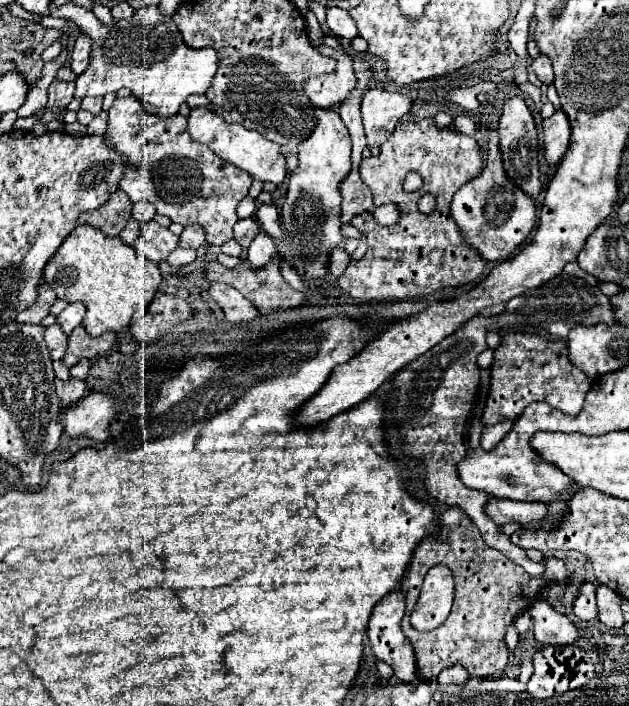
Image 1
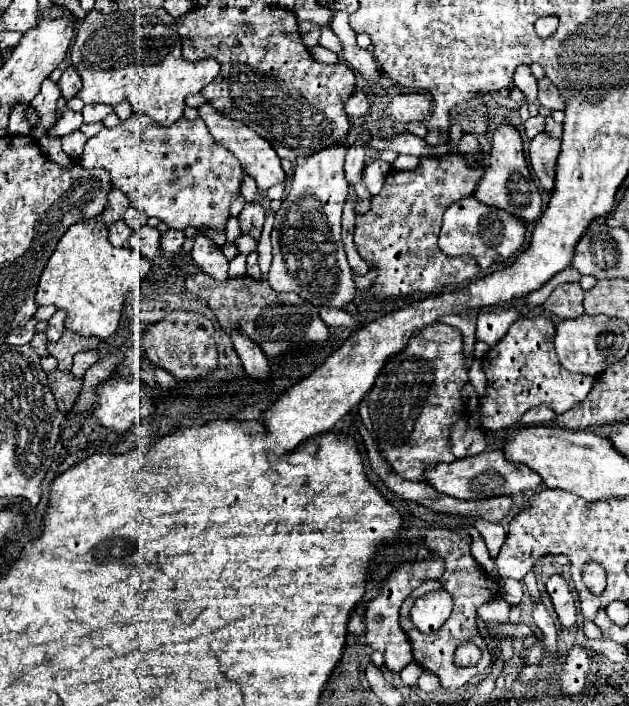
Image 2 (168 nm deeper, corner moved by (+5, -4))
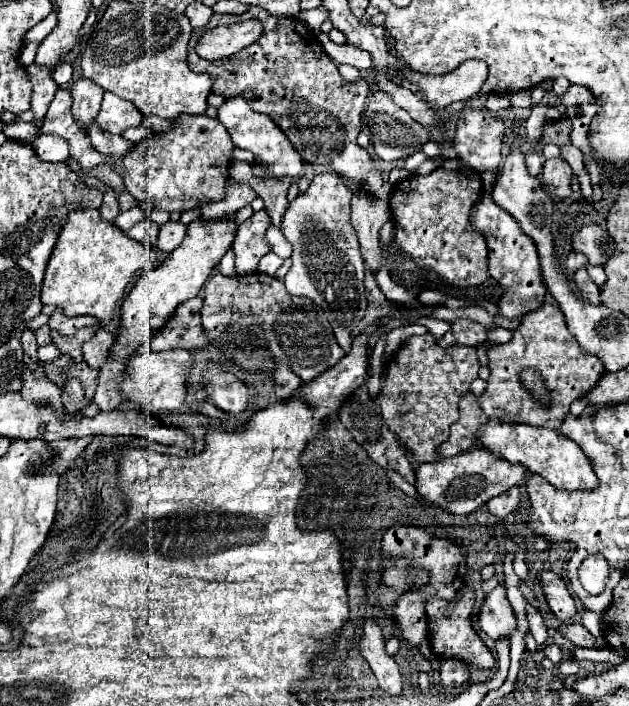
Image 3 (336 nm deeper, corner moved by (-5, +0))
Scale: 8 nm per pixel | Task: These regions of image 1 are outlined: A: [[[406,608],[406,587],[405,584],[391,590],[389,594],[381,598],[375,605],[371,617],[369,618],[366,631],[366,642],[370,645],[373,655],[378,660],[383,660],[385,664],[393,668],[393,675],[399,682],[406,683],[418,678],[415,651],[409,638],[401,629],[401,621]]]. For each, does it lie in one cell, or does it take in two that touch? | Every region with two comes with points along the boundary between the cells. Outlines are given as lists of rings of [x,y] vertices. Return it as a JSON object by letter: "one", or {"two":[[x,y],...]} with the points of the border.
{"A":"one"}

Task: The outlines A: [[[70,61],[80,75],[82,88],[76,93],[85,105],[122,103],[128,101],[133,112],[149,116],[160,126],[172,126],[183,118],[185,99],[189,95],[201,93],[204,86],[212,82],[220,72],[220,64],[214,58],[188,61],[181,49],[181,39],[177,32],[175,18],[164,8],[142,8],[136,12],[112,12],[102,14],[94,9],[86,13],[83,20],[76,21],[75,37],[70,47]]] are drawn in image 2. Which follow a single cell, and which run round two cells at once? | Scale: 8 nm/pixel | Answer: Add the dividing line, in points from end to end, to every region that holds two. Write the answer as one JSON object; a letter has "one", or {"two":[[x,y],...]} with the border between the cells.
{"A":"one"}

